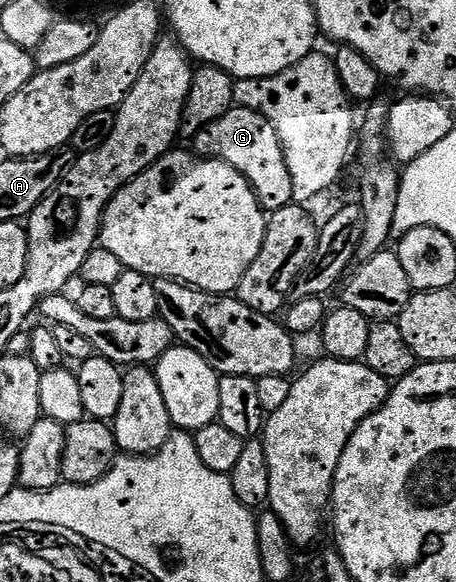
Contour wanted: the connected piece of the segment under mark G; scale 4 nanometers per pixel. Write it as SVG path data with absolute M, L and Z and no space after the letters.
M235 105L233 110L220 116L220 120L212 120L212 124L194 135L192 150L200 158L215 158L236 168L254 190L263 210L273 212L294 202L292 172L288 172L280 136L276 136L276 128L272 128L270 121L255 110Z

